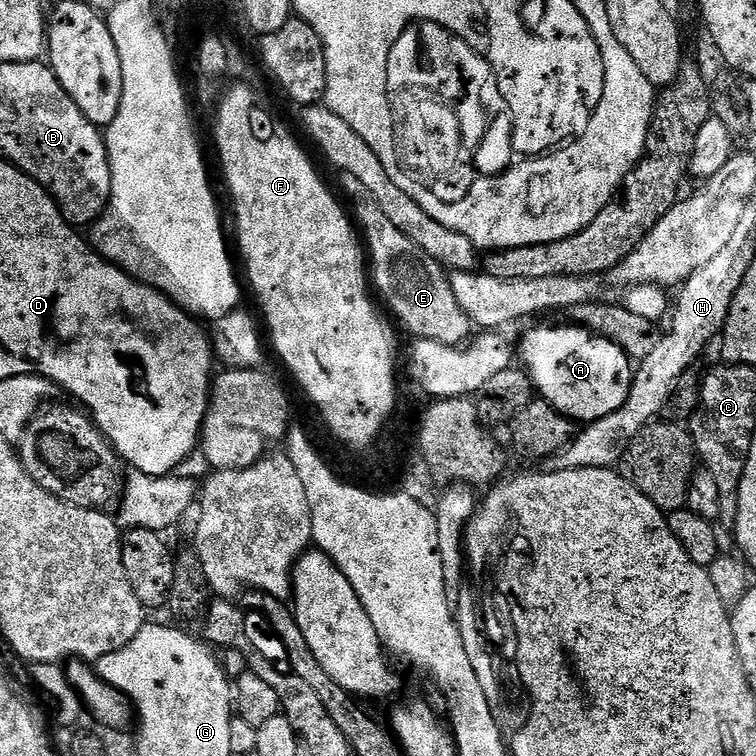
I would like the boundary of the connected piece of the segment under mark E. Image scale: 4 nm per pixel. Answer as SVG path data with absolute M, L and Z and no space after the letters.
M344 176L342 182L345 194L356 207L355 219L358 224L360 219L362 240L370 261L371 283L375 291L376 288L380 291L389 310L400 319L400 324L406 331L413 332L413 337L433 339L434 342L453 346L463 345L473 335L474 326L459 305L460 296L448 281L449 273L434 258L414 246L414 242L410 242L410 238L406 238L406 234L402 234L402 230L398 230L398 226L394 226L394 222L390 222L386 214L382 214L382 210L374 202L374 198L370 198L366 186L362 186L358 178Z

